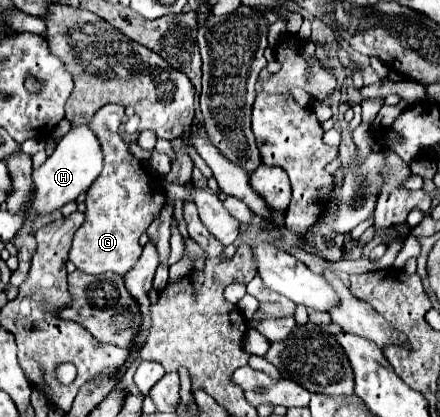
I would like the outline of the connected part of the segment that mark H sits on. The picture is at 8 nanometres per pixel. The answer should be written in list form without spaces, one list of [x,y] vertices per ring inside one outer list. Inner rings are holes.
[[[77,124],[73,126],[55,146],[53,154],[41,164],[39,168],[32,171],[33,200],[31,200],[31,210],[37,210],[37,214],[47,214],[53,210],[59,210],[63,204],[75,200],[81,192],[89,190],[93,180],[101,174],[103,168],[103,152],[99,138],[91,130],[89,124]]]

